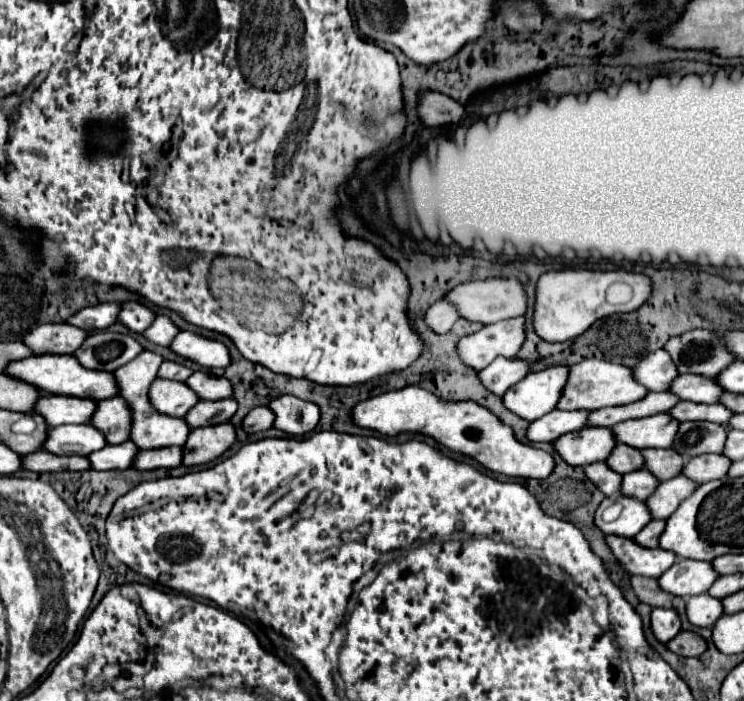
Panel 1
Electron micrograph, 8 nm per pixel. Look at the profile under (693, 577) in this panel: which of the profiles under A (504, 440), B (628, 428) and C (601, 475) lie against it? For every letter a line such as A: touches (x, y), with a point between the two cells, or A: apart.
A: apart
B: apart
C: apart

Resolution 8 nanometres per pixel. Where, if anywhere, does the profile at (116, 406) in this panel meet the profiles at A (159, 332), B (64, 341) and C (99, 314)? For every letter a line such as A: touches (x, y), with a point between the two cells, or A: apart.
A: apart
B: apart
C: apart

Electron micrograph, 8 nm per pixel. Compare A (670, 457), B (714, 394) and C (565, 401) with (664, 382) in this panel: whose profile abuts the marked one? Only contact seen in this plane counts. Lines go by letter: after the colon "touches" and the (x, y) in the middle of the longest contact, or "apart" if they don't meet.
A: apart
B: touches (673, 381)
C: touches (639, 381)

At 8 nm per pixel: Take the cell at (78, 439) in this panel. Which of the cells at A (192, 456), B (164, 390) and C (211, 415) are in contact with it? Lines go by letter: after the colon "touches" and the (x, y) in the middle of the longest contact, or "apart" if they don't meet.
A: apart
B: apart
C: apart

